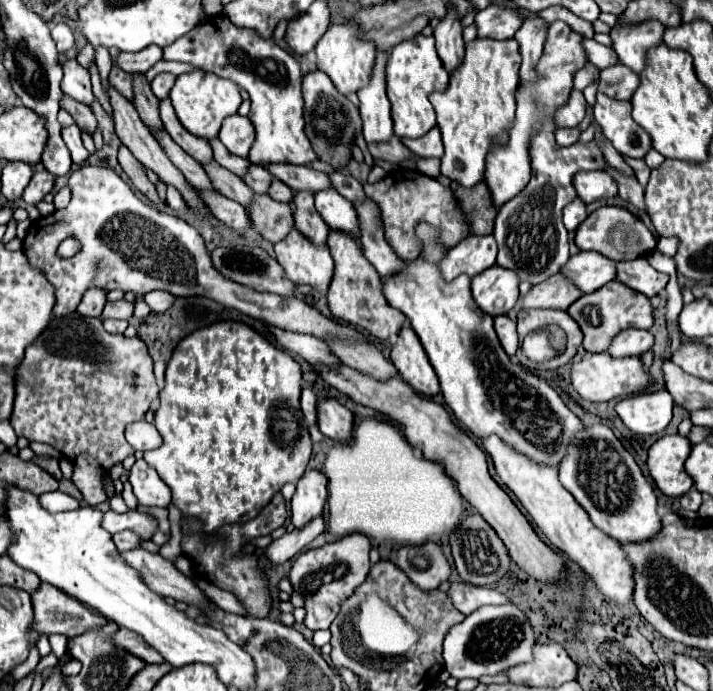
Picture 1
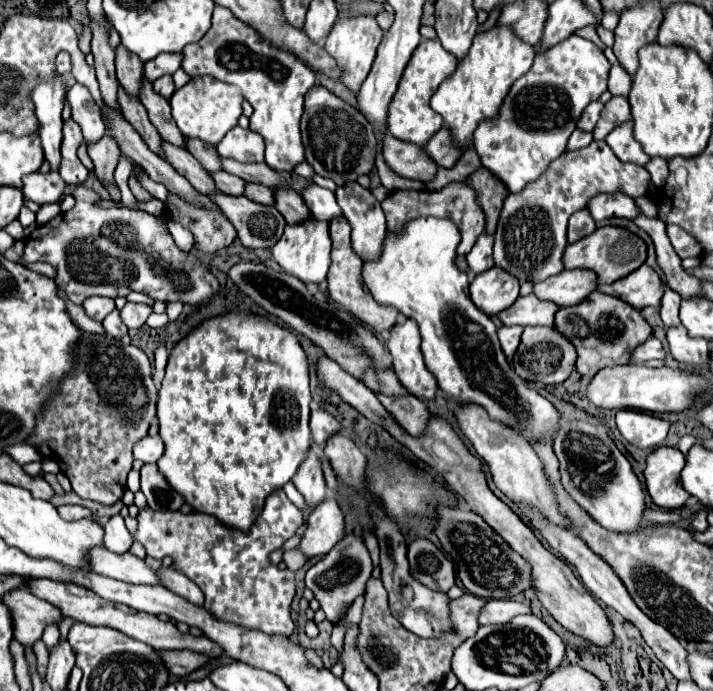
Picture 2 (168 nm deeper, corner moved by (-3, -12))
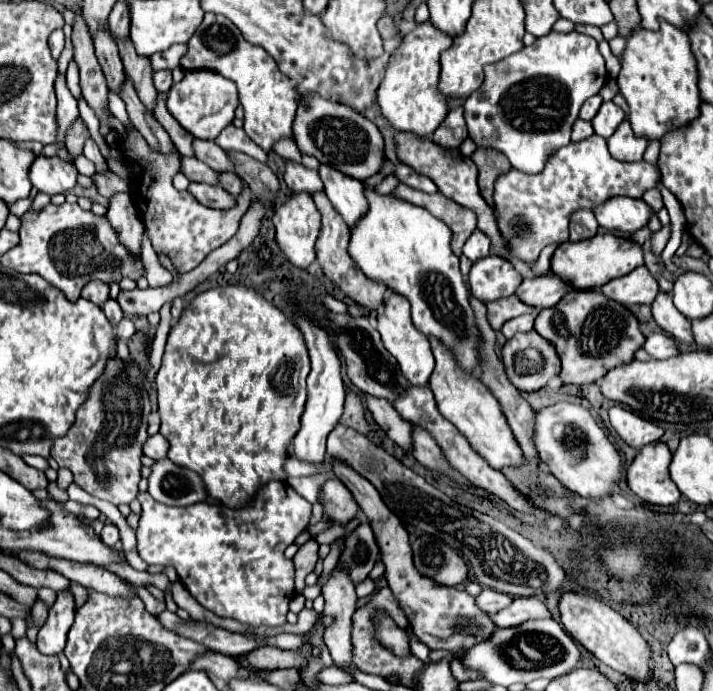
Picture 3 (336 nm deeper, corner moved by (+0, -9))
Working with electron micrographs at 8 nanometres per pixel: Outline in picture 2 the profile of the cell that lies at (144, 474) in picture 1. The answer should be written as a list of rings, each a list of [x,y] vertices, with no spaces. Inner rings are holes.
[[[144,464],[140,470],[142,478],[142,492],[148,498],[148,506],[154,510],[180,510],[184,504],[184,496],[172,490],[170,484],[164,480],[156,464]]]

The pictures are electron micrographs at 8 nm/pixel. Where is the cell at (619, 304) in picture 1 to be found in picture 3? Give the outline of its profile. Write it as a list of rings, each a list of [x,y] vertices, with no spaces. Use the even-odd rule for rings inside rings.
[[[571,289],[559,301],[559,307],[555,305],[549,309],[541,309],[535,319],[535,331],[555,345],[561,357],[563,369],[559,377],[563,379],[563,383],[575,385],[593,383],[611,367],[629,363],[635,351],[645,341],[635,315],[625,305],[607,299],[595,289]]]

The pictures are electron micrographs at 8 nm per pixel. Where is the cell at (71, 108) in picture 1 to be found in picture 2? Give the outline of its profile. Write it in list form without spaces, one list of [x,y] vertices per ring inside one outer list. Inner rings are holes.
[[[104,136],[102,142],[88,146],[88,156],[94,162],[94,174],[98,176],[98,180],[102,184],[104,182],[114,184],[112,174],[114,174],[114,168],[118,164],[118,158],[120,158],[120,148],[118,148],[116,140],[110,136]]]

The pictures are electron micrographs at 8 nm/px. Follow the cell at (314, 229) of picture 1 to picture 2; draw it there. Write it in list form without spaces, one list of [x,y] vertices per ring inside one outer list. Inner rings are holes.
[[[274,188],[276,194],[276,210],[284,216],[286,224],[298,224],[310,216],[304,200],[292,188]]]

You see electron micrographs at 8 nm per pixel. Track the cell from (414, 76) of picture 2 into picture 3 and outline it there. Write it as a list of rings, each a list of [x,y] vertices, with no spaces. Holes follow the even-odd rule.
[[[421,23],[405,35],[401,49],[397,49],[389,61],[385,77],[377,91],[377,105],[381,115],[389,121],[395,131],[409,131],[417,137],[431,137],[447,115],[445,97],[437,93],[439,81],[439,57],[453,45],[453,39],[433,25]]]

